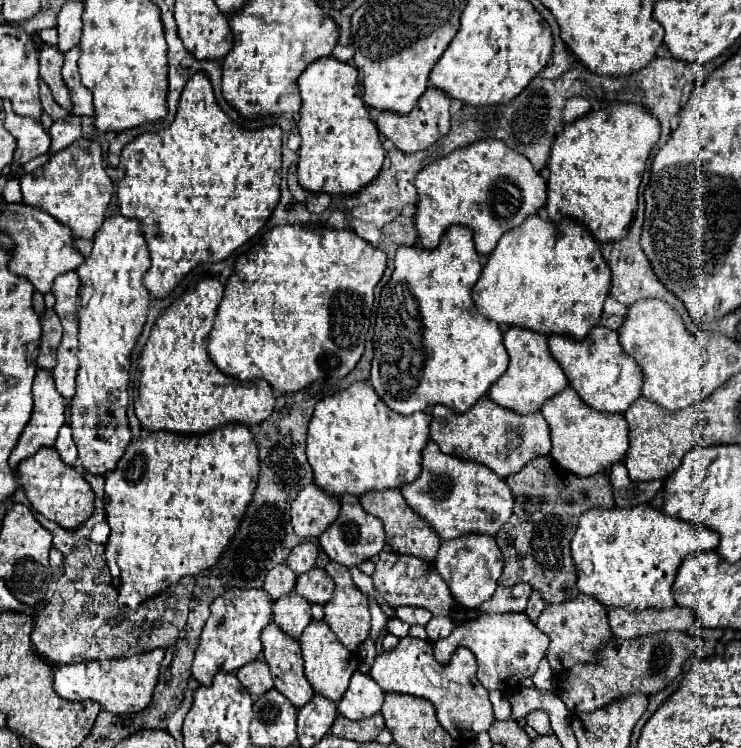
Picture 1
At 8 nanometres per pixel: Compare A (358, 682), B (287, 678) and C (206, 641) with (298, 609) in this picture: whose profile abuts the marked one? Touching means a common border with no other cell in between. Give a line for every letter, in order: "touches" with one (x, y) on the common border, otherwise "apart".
A: apart
B: touches (284, 632)
C: touches (272, 611)

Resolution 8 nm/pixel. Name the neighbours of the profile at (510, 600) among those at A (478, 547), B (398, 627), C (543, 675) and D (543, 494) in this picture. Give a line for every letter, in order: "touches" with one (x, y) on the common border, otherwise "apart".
A: touches (487, 599)
B: apart
C: apart
D: touches (517, 585)

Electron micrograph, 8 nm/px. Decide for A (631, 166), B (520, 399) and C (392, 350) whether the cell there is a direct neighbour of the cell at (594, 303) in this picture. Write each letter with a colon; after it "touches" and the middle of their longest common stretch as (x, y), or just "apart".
A: touches (580, 225)
B: touches (530, 329)
C: touches (474, 302)

